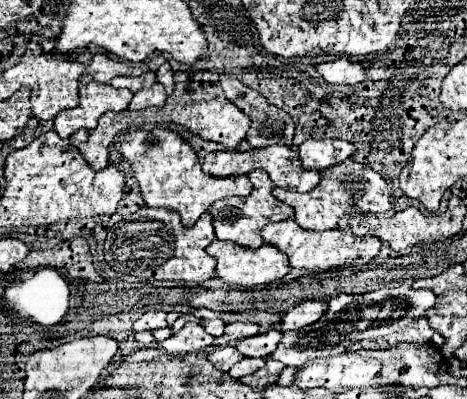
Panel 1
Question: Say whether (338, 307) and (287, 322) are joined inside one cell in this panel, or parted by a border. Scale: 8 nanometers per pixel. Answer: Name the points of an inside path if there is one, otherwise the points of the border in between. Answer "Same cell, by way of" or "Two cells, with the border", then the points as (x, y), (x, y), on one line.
Two cells, with the border (282, 331), (298, 330), (299, 328), (309, 326), (309, 324), (315, 324), (327, 312), (328, 303)

